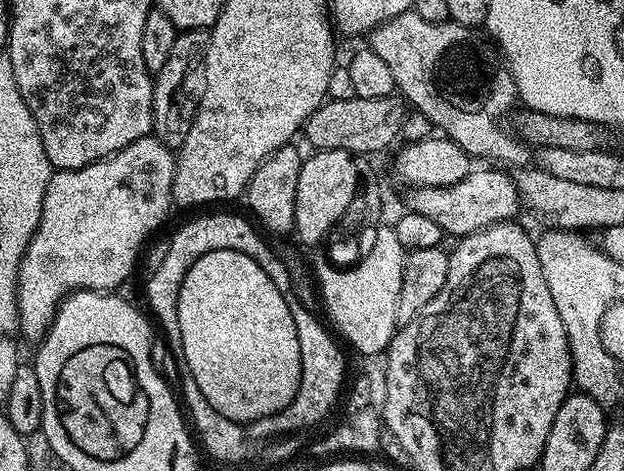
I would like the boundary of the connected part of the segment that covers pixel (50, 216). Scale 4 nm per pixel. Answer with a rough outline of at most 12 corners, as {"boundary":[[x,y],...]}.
{"boundary":[[154,136],[55,170],[19,265],[20,335],[111,292],[173,210]]}

